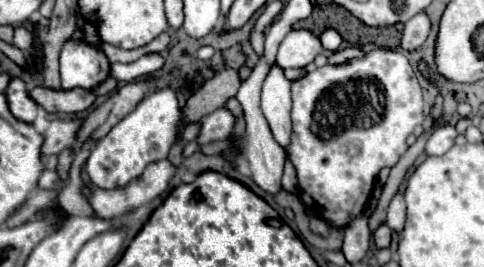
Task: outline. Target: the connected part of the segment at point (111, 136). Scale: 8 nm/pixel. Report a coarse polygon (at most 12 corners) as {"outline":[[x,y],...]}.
{"outline":[[154,90],[92,150],[92,188],[128,186],[180,134],[174,90]]}

